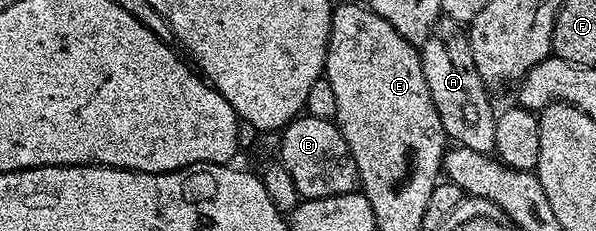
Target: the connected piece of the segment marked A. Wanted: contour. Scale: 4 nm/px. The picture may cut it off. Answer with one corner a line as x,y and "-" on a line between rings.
441,16
434,31
430,31
430,39
419,46
418,52
422,75
426,75
426,87
430,87
430,99
434,99
445,135
456,145
470,147
470,151
491,154
498,113
495,108
492,110
492,101
488,98
489,86
482,75
478,75
478,67
474,67
474,55
470,51
465,26

